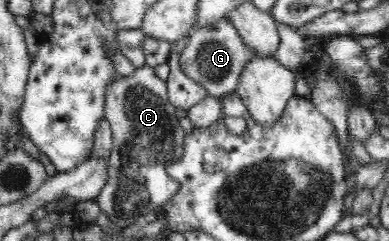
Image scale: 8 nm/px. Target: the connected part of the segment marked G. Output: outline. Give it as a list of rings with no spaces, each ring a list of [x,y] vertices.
[[[226,17],[195,29],[187,40],[187,45],[179,57],[182,72],[201,84],[209,96],[221,97],[225,93],[235,92],[244,68],[257,57],[257,52],[245,44]]]

